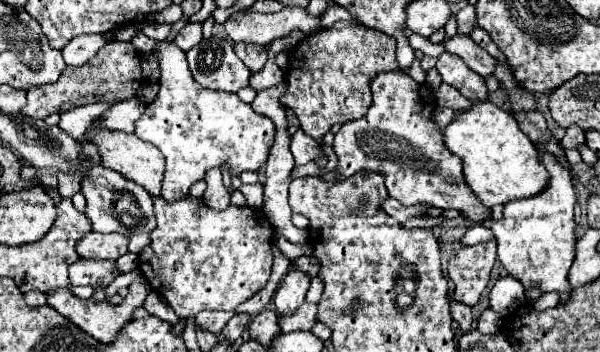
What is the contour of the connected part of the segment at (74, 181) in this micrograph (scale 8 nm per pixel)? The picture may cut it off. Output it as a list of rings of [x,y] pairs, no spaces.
[[[75,167],[75,171],[71,171],[71,175],[63,175],[59,173],[59,195],[61,197],[73,197],[79,191],[79,179],[83,177],[83,169],[79,171],[79,167]]]

